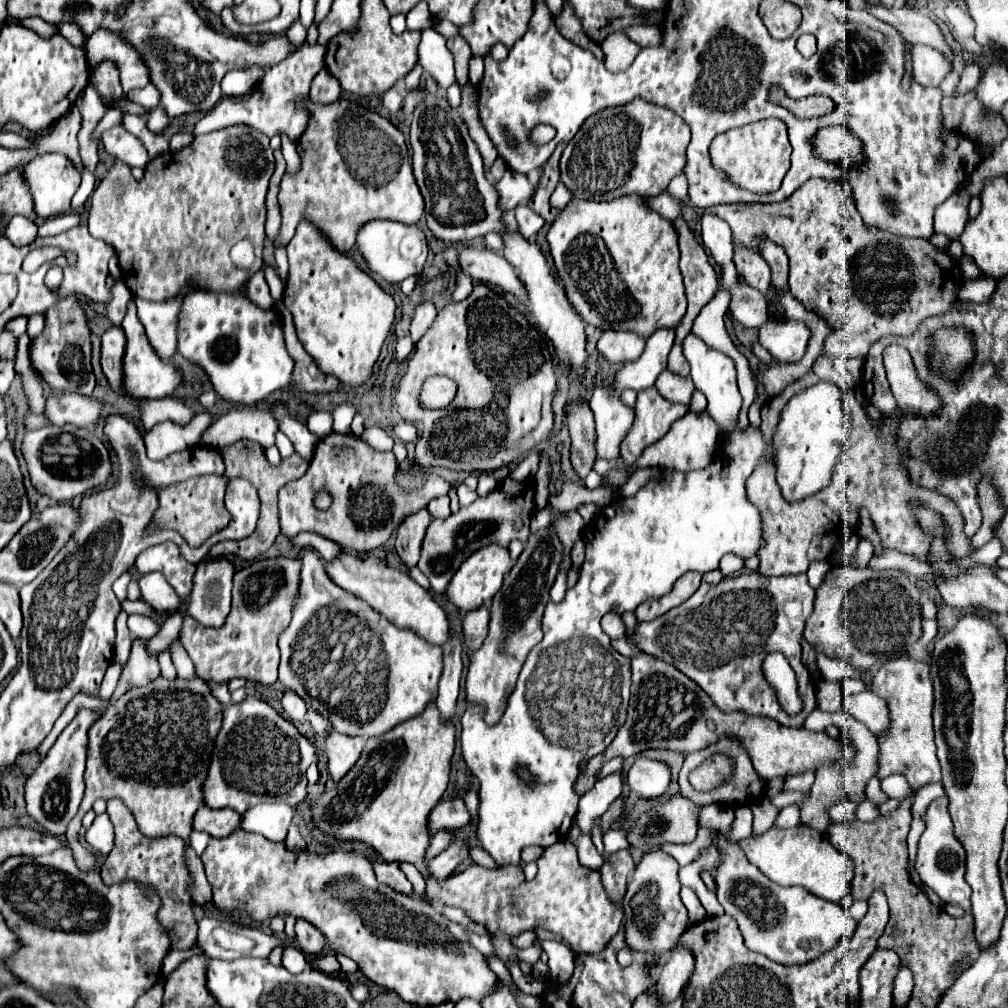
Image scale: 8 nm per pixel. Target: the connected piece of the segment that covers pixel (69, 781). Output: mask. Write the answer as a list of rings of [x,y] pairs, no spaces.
[[[80,706],[74,720],[64,728],[54,746],[48,750],[46,758],[40,762],[36,772],[26,782],[26,810],[28,814],[44,826],[52,836],[64,838],[68,822],[76,816],[82,794],[84,794],[84,766],[88,750],[88,730],[100,718],[104,710],[90,710]]]

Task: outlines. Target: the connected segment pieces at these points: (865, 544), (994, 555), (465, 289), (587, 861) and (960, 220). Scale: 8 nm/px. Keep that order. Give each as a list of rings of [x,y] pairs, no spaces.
[[[860,538],[860,544],[858,544],[858,556],[856,556],[856,562],[852,562],[852,564],[848,564],[848,566],[856,566],[856,564],[864,566],[864,564],[866,564],[866,562],[870,560],[872,552],[874,552],[874,546],[870,544],[870,540],[868,540],[868,538]]]
[[[994,538],[994,540],[990,540],[988,544],[984,544],[980,550],[976,550],[976,554],[972,554],[970,558],[958,560],[958,562],[960,562],[962,566],[966,566],[966,564],[970,564],[970,562],[980,562],[980,564],[994,564],[1002,552],[1006,552],[1006,550],[1004,550],[1004,546],[1002,546],[1002,542],[1000,542],[998,538]]]
[[[458,272],[458,282],[456,282],[456,288],[454,288],[452,300],[464,300],[470,292],[472,292],[472,280],[470,280],[470,276],[464,276],[462,272]]]
[[[572,826],[570,832],[568,832],[568,840],[570,840],[572,844],[576,844],[576,848],[578,848],[578,860],[580,860],[582,866],[586,866],[586,868],[590,868],[590,870],[600,870],[600,864],[604,864],[604,860],[602,860],[602,856],[596,852],[590,836],[580,834],[580,830],[578,830],[576,826]]]
[[[960,188],[960,192],[952,194],[936,210],[934,230],[948,234],[950,240],[958,240],[960,232],[964,232],[964,226],[968,222],[968,204],[970,204],[970,194],[964,188]]]

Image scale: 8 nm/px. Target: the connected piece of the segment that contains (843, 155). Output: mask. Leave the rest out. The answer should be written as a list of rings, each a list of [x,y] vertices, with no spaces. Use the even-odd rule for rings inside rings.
[[[824,128],[816,134],[814,140],[816,152],[824,160],[840,162],[844,170],[850,170],[856,162],[862,160],[860,156],[860,142],[848,132],[848,128]]]

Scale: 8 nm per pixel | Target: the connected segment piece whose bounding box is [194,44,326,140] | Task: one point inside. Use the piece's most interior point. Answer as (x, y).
(271, 109)

